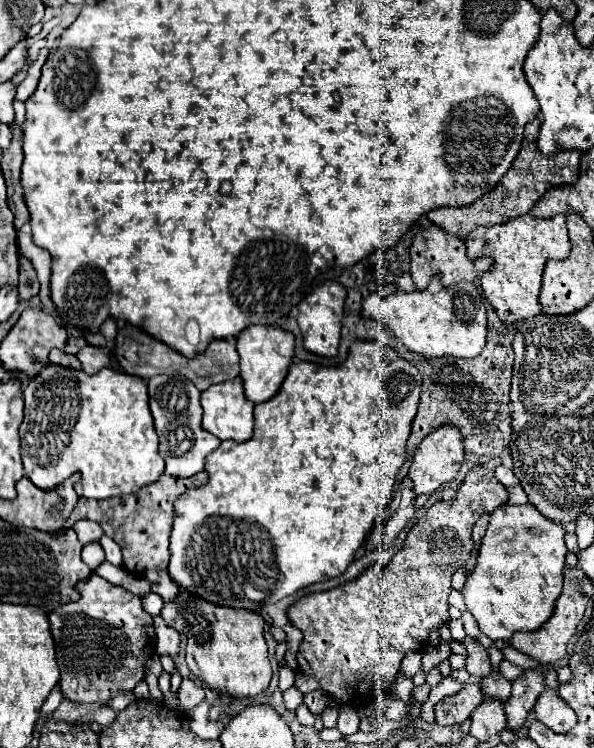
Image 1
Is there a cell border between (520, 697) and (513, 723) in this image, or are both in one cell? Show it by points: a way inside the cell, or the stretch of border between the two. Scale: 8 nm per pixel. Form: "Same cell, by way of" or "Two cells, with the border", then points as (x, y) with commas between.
Same cell, by way of (517, 710)

